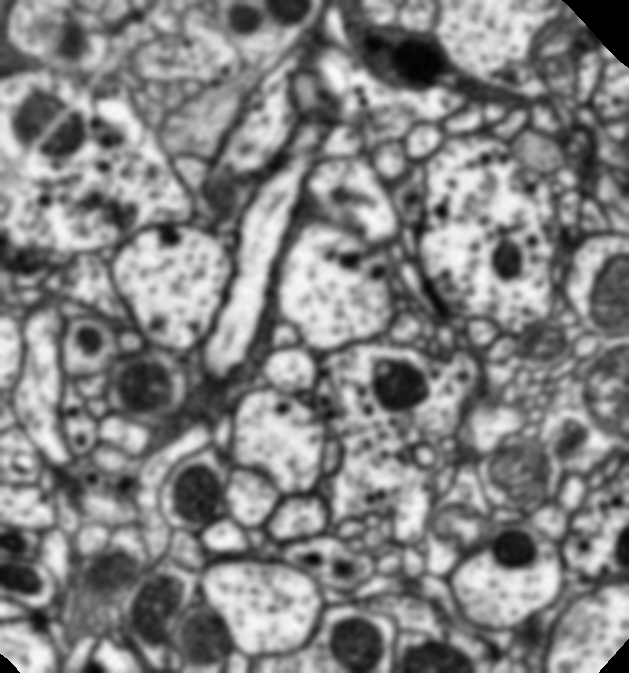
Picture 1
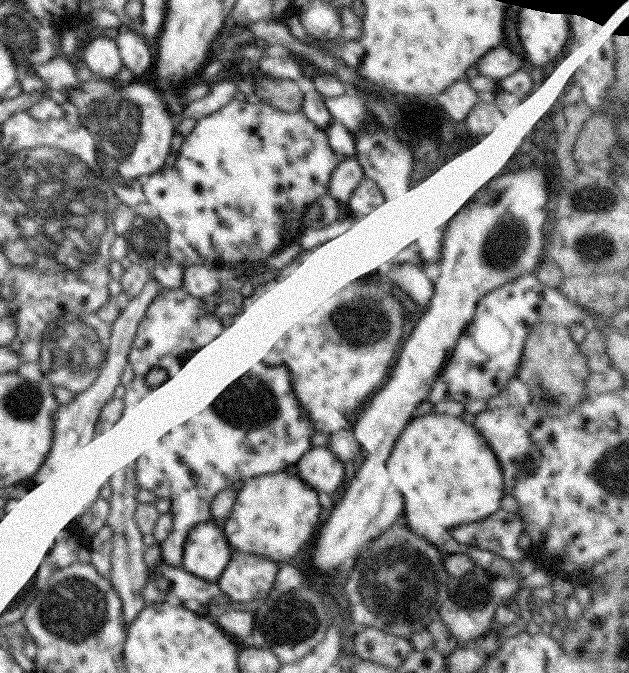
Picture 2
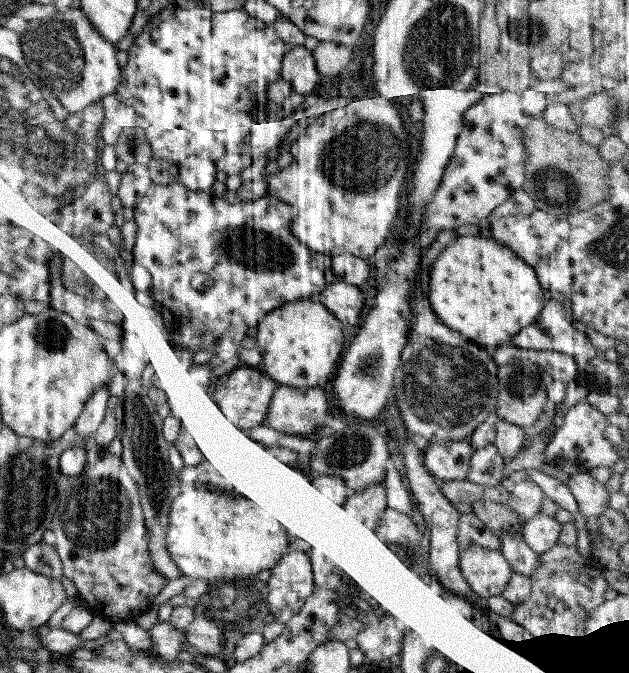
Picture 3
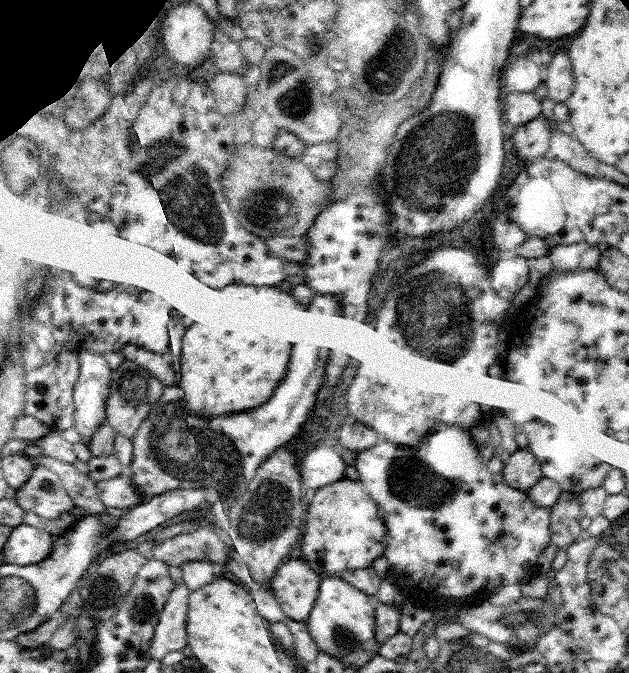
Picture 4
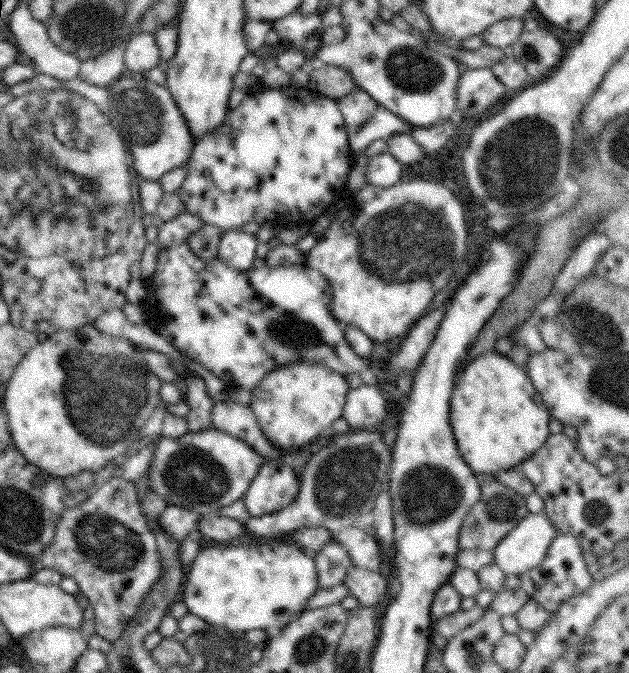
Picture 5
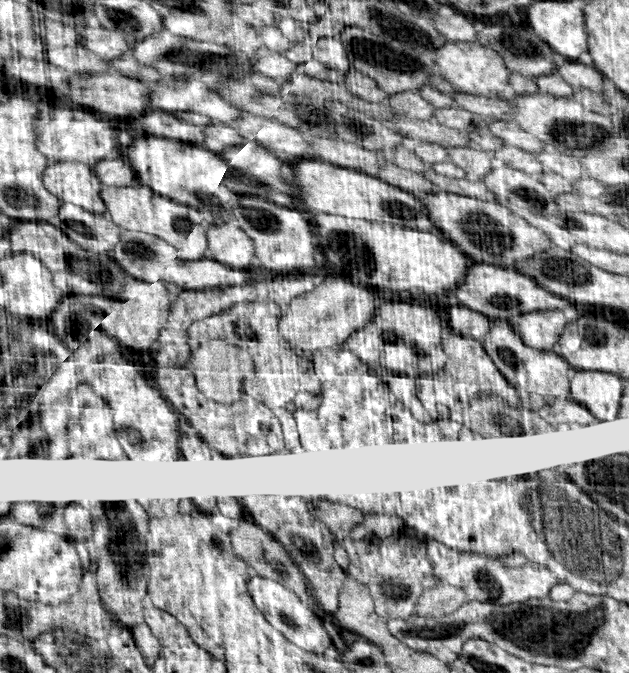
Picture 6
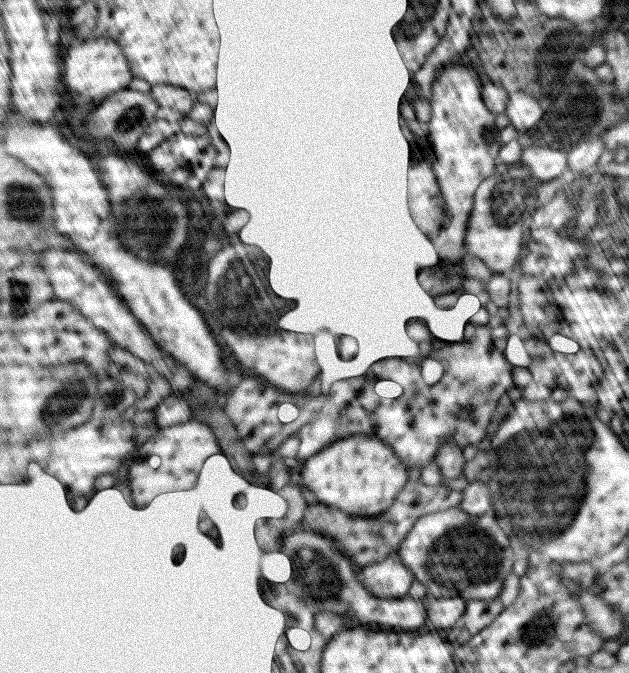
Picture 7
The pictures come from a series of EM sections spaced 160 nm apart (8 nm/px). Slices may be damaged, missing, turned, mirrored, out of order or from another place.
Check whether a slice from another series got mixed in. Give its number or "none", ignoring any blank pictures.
6

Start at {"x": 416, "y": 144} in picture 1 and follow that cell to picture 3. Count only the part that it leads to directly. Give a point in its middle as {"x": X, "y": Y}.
{"x": 299, "y": 68}

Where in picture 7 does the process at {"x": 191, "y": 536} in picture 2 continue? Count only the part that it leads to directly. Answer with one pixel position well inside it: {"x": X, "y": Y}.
{"x": 455, "y": 555}

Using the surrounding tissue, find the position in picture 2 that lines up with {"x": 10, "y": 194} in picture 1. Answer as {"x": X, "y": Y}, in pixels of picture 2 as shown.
{"x": 613, "y": 533}

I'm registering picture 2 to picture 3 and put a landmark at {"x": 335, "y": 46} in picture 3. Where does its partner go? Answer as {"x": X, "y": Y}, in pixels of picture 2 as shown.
{"x": 380, "y": 185}

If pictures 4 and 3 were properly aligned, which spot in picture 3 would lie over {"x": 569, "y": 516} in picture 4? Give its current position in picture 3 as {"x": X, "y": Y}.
{"x": 144, "y": 178}

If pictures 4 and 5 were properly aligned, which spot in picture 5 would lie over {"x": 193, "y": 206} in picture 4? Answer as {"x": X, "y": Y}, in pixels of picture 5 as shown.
{"x": 624, "y": 379}

